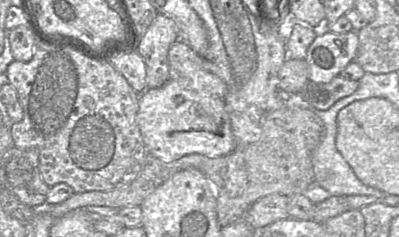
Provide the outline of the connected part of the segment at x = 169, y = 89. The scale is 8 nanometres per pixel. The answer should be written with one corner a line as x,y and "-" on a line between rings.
175,80
139,93
137,124
147,153
163,161
189,154
226,156
236,147
224,99
198,94

